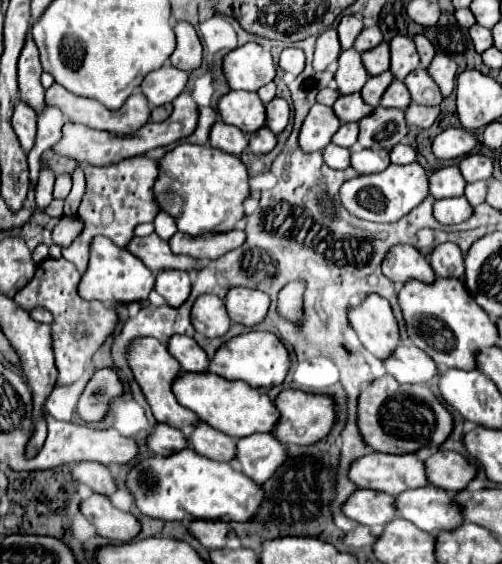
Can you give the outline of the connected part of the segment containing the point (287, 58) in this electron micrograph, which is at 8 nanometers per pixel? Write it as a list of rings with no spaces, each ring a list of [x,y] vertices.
[[[295,47],[285,49],[285,51],[281,53],[279,67],[281,67],[283,71],[289,71],[289,73],[293,73],[293,75],[299,75],[299,73],[303,71],[303,67],[305,67],[305,53],[303,53],[301,49],[295,49]]]

